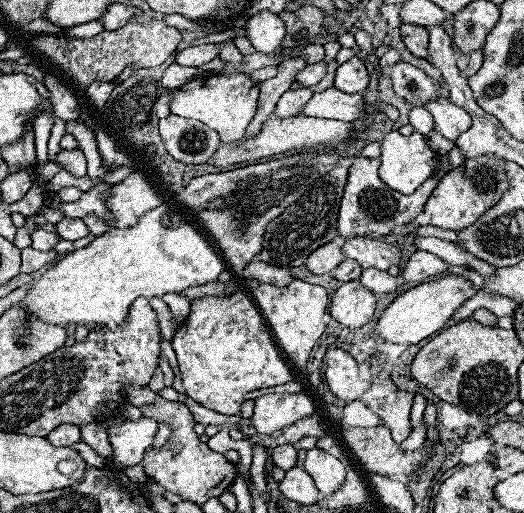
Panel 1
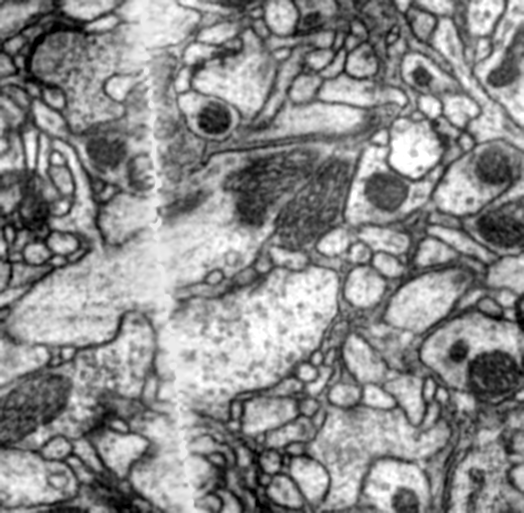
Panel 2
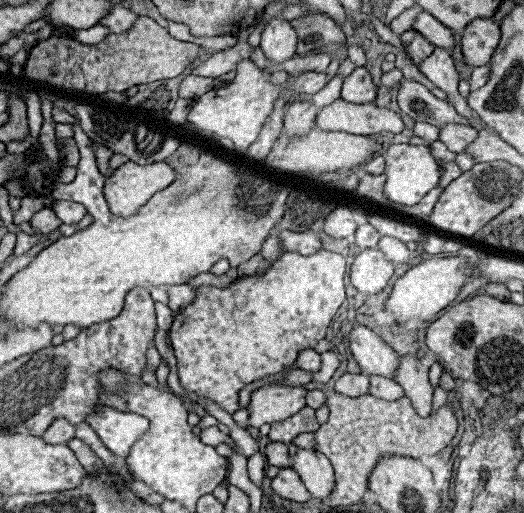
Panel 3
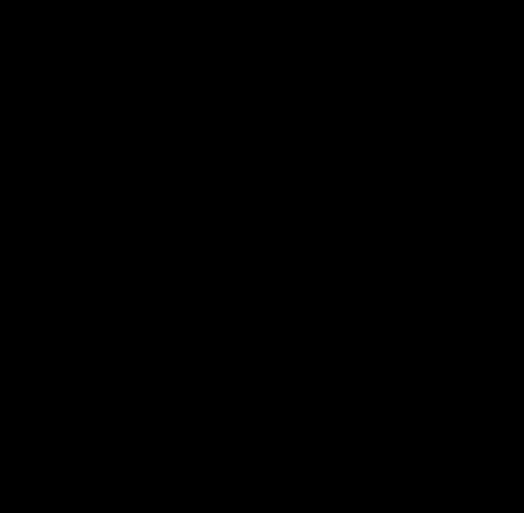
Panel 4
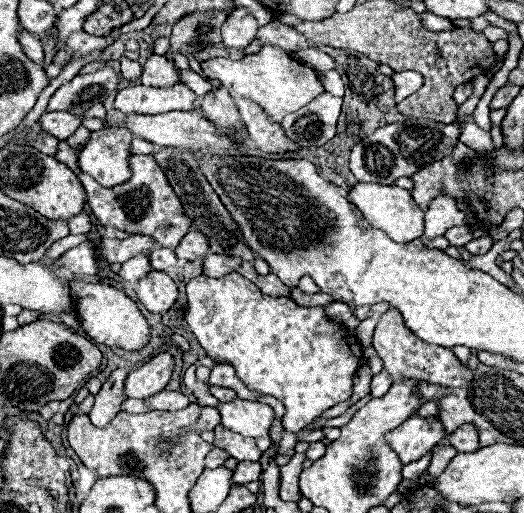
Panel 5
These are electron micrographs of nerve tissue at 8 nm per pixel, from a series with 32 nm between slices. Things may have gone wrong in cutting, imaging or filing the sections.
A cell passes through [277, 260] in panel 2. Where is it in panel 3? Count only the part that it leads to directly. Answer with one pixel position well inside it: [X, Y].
[304, 243]

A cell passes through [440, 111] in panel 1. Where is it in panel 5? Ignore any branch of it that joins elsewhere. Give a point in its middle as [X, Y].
[60, 125]

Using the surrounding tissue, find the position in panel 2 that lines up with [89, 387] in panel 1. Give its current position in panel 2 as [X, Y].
[78, 403]

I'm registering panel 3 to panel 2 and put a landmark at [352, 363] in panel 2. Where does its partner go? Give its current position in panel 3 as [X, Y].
[358, 352]

